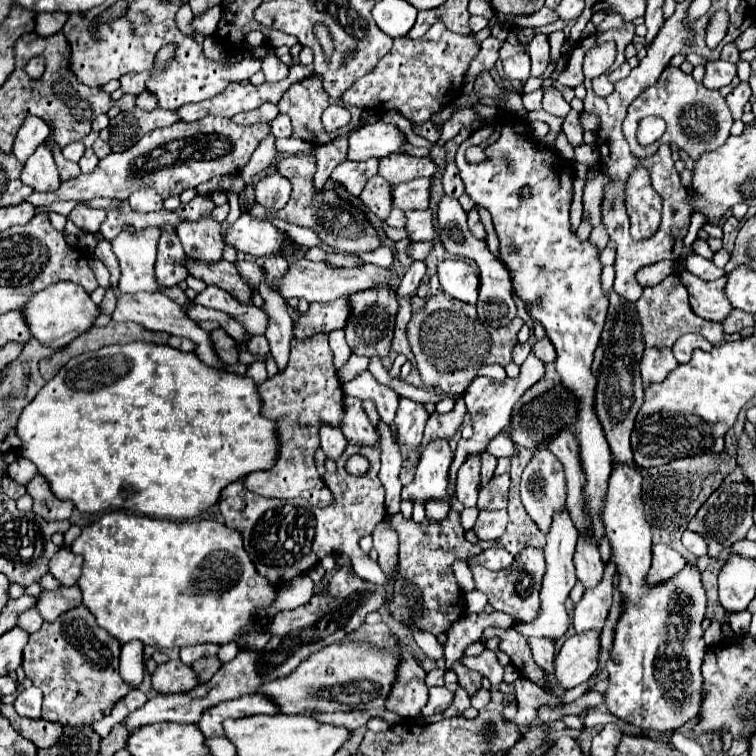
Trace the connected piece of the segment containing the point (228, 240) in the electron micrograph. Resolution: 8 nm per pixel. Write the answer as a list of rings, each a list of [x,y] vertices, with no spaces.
[[[247,211],[227,227],[223,233],[223,243],[235,247],[241,253],[249,253],[253,257],[277,253],[281,249],[281,241],[285,241],[283,231],[273,227],[269,221],[259,221],[251,217]]]

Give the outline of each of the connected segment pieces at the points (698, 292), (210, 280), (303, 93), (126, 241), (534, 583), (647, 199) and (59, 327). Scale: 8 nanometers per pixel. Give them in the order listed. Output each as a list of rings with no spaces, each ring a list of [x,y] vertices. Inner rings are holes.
[[[679,271],[677,275],[689,291],[689,305],[693,313],[705,321],[723,321],[725,313],[731,311],[731,305],[729,301],[725,301],[723,293],[727,277],[715,281],[701,281],[699,277],[693,277],[685,271]]]
[[[185,259],[183,263],[189,271],[189,275],[205,281],[207,285],[215,285],[219,289],[229,291],[233,297],[241,299],[243,303],[251,303],[251,293],[253,289],[249,289],[249,285],[245,285],[239,277],[237,271],[233,269],[233,263],[221,259],[215,263],[203,263],[203,261],[195,261],[195,259]]]
[[[311,75],[293,83],[279,101],[279,111],[291,117],[293,137],[321,145],[337,133],[327,133],[321,125],[321,113],[329,107],[329,95],[321,85],[321,75]]]
[[[149,227],[137,235],[119,233],[111,241],[113,253],[121,265],[119,289],[123,293],[157,291],[153,265],[155,265],[159,235],[161,235],[159,227]]]
[[[525,549],[525,553],[521,553],[521,557],[515,559],[513,567],[503,569],[503,571],[489,571],[487,567],[471,565],[471,573],[475,579],[475,589],[485,593],[489,603],[497,611],[511,613],[525,623],[529,623],[529,621],[533,621],[533,617],[537,617],[539,591],[541,591],[541,581],[543,581],[543,573],[545,573],[543,551],[537,553],[537,549]]]
[[[633,169],[627,179],[627,215],[631,219],[631,237],[633,239],[649,239],[659,227],[659,213],[661,213],[661,199],[651,189],[649,171]]]
[[[69,281],[53,283],[49,287],[41,289],[39,293],[31,295],[25,301],[25,305],[21,307],[21,313],[25,317],[25,323],[29,325],[31,335],[39,343],[43,343],[47,347],[55,347],[55,349],[65,347],[75,337],[79,337],[85,331],[89,331],[93,321],[99,317],[97,305],[91,301],[91,297],[85,293],[85,289],[81,289],[81,285],[69,283]]]

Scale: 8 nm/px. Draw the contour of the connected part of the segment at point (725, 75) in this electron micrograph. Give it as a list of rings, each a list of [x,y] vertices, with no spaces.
[[[711,61],[705,65],[705,77],[703,77],[703,85],[707,89],[721,89],[725,85],[731,83],[731,79],[737,75],[735,65],[727,63],[727,61]]]

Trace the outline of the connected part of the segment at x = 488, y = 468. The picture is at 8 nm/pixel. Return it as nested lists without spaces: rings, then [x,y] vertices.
[[[481,453],[481,483],[487,485],[489,479],[493,477],[493,471],[497,467],[497,457],[493,457],[491,453]]]

